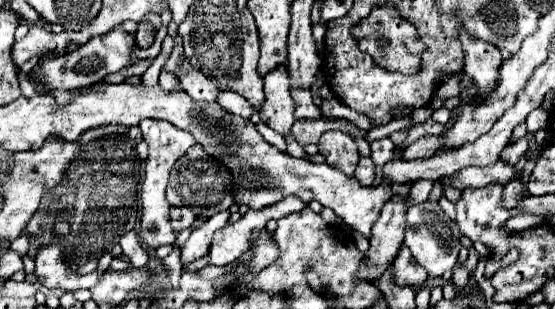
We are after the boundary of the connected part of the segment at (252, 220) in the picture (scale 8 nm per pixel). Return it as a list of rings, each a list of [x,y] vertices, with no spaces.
[[[287,196],[275,206],[263,208],[263,210],[249,210],[245,216],[239,218],[239,222],[227,224],[223,230],[215,232],[209,248],[209,264],[215,264],[215,266],[231,264],[235,258],[239,258],[247,250],[251,240],[249,238],[251,230],[265,228],[265,222],[269,218],[279,220],[281,216],[295,210],[303,210],[303,208],[305,208],[303,200],[299,200],[297,196]]]

